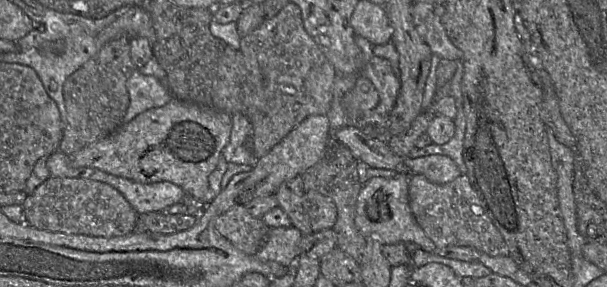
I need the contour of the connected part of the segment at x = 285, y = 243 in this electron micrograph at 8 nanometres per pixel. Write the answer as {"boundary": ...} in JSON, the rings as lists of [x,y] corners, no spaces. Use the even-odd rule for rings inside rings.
{"boundary":[[[295,227],[270,228],[255,255],[264,261],[275,261],[291,267],[300,254],[303,234]]]}

